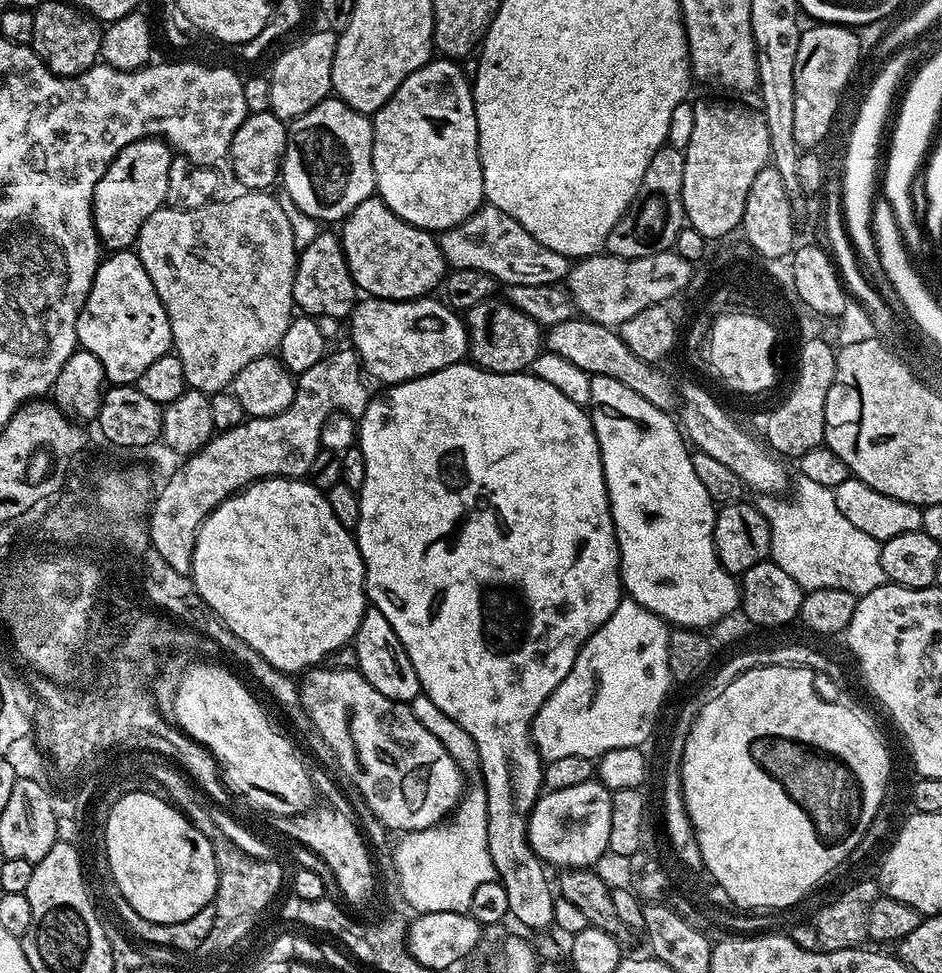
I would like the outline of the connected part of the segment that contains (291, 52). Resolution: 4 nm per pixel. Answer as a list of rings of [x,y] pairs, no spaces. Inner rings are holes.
[[[324,30],[328,32],[312,32],[305,40],[300,40],[297,44],[292,44],[276,61],[272,64],[272,72],[268,76],[268,85],[270,86],[270,111],[279,118],[279,120],[285,122],[291,122],[298,119],[302,114],[306,114],[306,110],[314,110],[314,106],[318,106],[318,102],[329,99],[332,92],[332,67],[334,66],[334,50],[336,49],[336,37],[337,33],[332,30]]]

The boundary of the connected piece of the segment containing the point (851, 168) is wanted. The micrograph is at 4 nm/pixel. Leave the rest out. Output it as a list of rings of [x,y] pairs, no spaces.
[[[900,66],[896,72],[890,72],[887,68],[881,67],[876,82],[872,83],[867,90],[864,102],[861,104],[854,124],[848,134],[848,148],[844,154],[844,168],[842,170],[842,200],[840,200],[840,207],[844,216],[844,225],[846,225],[848,237],[859,261],[865,268],[867,278],[870,280],[877,294],[880,295],[895,317],[898,318],[907,315],[905,306],[902,304],[898,294],[896,294],[893,283],[887,277],[886,270],[882,270],[881,258],[877,252],[871,227],[873,206],[876,201],[876,189],[878,186],[878,167],[880,164],[878,152],[880,150],[881,153],[884,144],[884,137],[891,115],[892,98],[898,84],[903,81],[903,78],[908,73],[908,69],[904,66]]]

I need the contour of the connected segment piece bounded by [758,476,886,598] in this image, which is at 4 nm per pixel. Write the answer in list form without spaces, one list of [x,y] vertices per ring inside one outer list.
[[[805,476],[797,481],[796,489],[795,484],[791,489],[792,500],[780,500],[784,498],[776,494],[764,494],[758,500],[760,513],[772,531],[772,563],[782,566],[800,588],[809,592],[837,588],[850,590],[859,598],[885,584],[881,541],[862,534],[840,513],[831,488],[818,486],[818,482],[810,482]]]

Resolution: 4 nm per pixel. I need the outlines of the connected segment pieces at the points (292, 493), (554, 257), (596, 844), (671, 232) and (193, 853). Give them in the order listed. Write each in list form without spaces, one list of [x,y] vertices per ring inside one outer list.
[[[269,478],[257,484],[249,484],[242,492],[237,492],[226,502],[222,502],[204,520],[198,530],[194,550],[192,551],[192,571],[190,579],[195,595],[205,604],[207,611],[217,615],[228,627],[228,630],[246,642],[246,645],[266,658],[267,662],[287,674],[303,674],[309,668],[323,665],[328,655],[334,650],[351,645],[356,639],[356,631],[362,622],[362,614],[366,607],[364,590],[364,560],[356,545],[355,535],[338,518],[334,518],[334,510],[330,510],[327,495],[321,489],[309,484],[304,478]]]
[[[489,203],[466,218],[466,222],[448,228],[439,237],[439,242],[445,261],[452,268],[482,270],[504,286],[560,284],[570,269],[569,257],[558,254],[558,250],[550,250],[550,246],[542,246],[542,242],[526,234],[526,230],[522,230],[522,226],[518,226],[510,214],[502,214],[502,210]]]
[[[596,778],[582,782],[582,786],[569,786],[567,790],[545,791],[536,799],[528,816],[528,845],[539,860],[551,867],[553,864],[556,870],[592,868],[608,852],[611,809],[612,792]]]
[[[662,147],[650,158],[646,174],[642,174],[642,186],[628,207],[630,214],[622,218],[610,230],[606,252],[609,256],[621,256],[623,259],[646,258],[669,251],[675,245],[678,234],[686,226],[684,203],[682,202],[682,170],[684,153],[681,149]]]
[[[130,792],[125,797],[119,799],[116,813],[110,817],[108,824],[108,853],[110,854],[110,870],[116,872],[116,881],[118,887],[122,890],[127,904],[134,906],[134,910],[138,910],[138,914],[142,914],[142,918],[146,918],[150,922],[158,922],[159,924],[173,924],[174,922],[186,922],[186,918],[194,918],[194,914],[198,914],[198,910],[202,910],[202,906],[206,906],[212,901],[216,895],[216,887],[218,886],[218,870],[216,869],[216,855],[212,849],[212,841],[204,837],[197,830],[195,823],[189,817],[185,816],[180,809],[173,803],[155,797],[154,794],[144,792]]]

